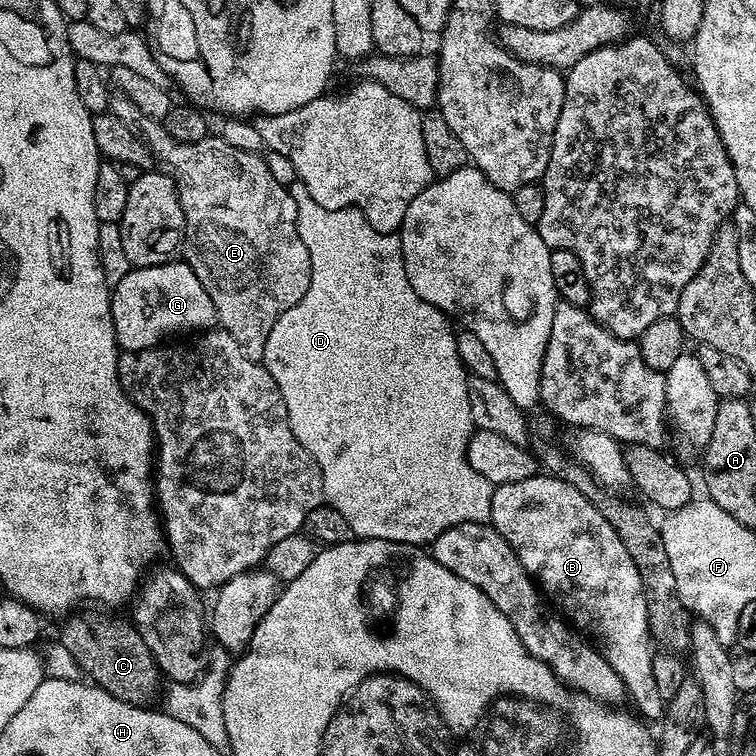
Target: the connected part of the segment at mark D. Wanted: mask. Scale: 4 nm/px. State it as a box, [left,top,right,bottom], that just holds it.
[262,182,494,546]

